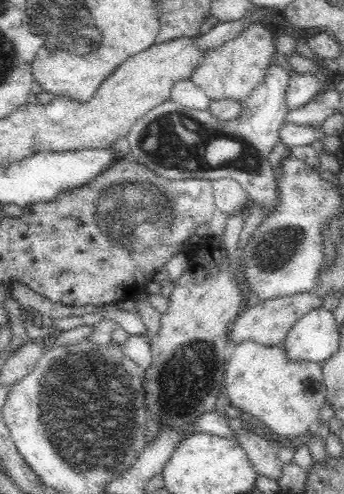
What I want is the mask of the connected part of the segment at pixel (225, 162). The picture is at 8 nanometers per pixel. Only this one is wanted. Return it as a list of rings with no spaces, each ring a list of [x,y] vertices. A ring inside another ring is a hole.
[[[273,60],[274,63],[269,66],[269,70],[267,74],[265,74],[264,79],[261,81],[260,85],[257,85],[252,91],[251,94],[248,96],[243,110],[239,113],[237,118],[228,120],[228,121],[221,121],[218,117],[214,117],[209,113],[209,109],[192,109],[183,107],[176,102],[171,100],[165,101],[163,104],[157,105],[155,108],[152,108],[145,116],[142,116],[129,131],[126,138],[130,143],[130,151],[131,155],[135,157],[137,163],[145,165],[149,170],[155,171],[159,176],[162,176],[166,179],[177,180],[177,179],[207,179],[212,181],[213,179],[218,178],[233,178],[239,182],[239,184],[245,189],[247,196],[249,197],[250,203],[254,203],[263,210],[266,216],[271,216],[273,212],[275,212],[275,208],[278,206],[278,201],[281,200],[280,197],[280,189],[278,188],[278,184],[275,182],[275,173],[276,171],[273,170],[271,167],[271,163],[269,163],[269,154],[271,154],[271,150],[275,148],[275,145],[279,142],[279,127],[283,124],[283,121],[286,120],[286,114],[289,112],[287,105],[285,104],[285,91],[288,87],[288,78],[290,74],[288,74],[279,64]]]

